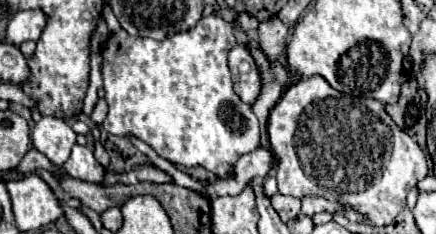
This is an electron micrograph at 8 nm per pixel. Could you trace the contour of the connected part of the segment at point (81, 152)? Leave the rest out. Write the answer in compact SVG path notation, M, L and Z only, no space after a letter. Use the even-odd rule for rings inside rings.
M76 144L72 148L70 158L64 162L64 170L68 172L68 176L76 178L76 180L84 180L84 182L92 182L92 184L100 184L104 178L104 166L98 164L98 160L92 154L90 146L80 146Z

